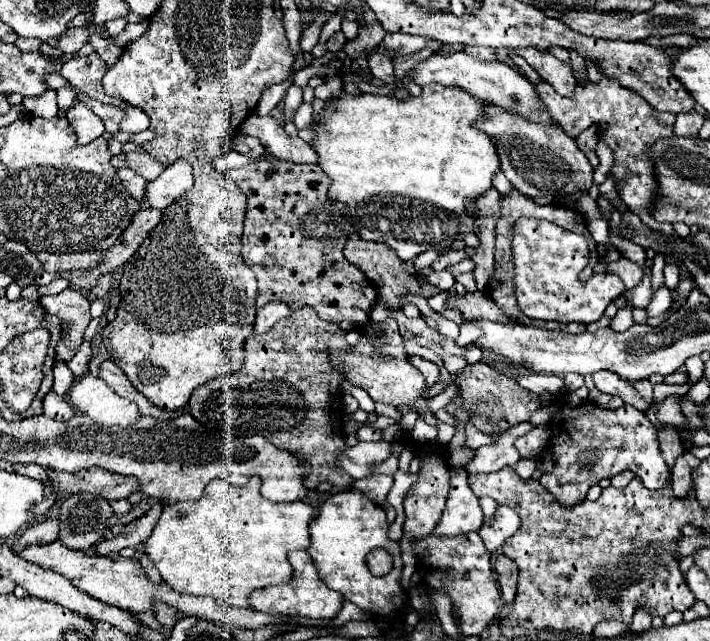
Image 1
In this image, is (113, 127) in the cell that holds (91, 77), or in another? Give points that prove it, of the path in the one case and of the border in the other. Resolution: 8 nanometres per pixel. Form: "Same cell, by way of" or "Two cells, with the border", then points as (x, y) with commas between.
Two cells, with the border (76, 90), (86, 93), (89, 97), (91, 97), (91, 99), (96, 99), (97, 101), (108, 103), (109, 105), (114, 105), (115, 107), (122, 108)

